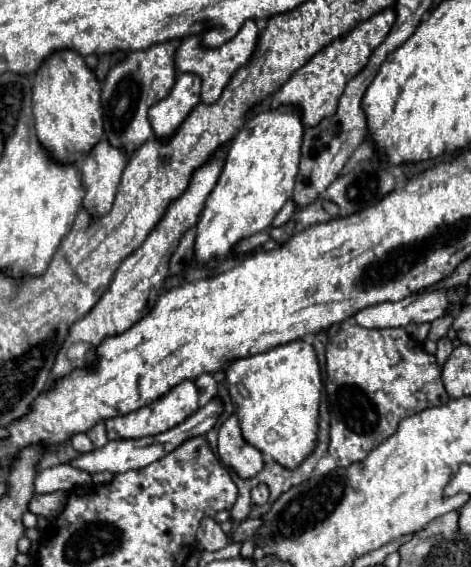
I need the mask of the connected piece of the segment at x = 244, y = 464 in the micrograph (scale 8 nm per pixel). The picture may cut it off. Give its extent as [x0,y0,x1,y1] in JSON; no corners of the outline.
[218,415,264,479]

